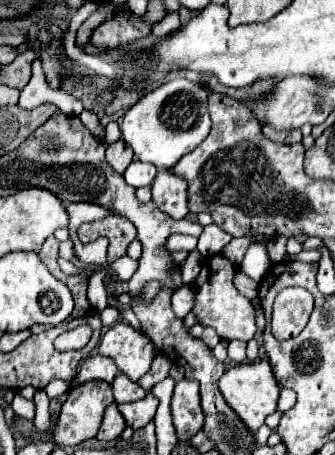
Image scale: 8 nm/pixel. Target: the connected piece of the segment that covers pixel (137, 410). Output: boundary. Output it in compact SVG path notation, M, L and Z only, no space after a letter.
M148 393L144 399L140 399L140 401L136 401L136 403L118 405L118 411L124 415L126 423L128 423L132 429L140 429L140 427L148 425L148 423L154 419L156 407L158 407L158 399Z

